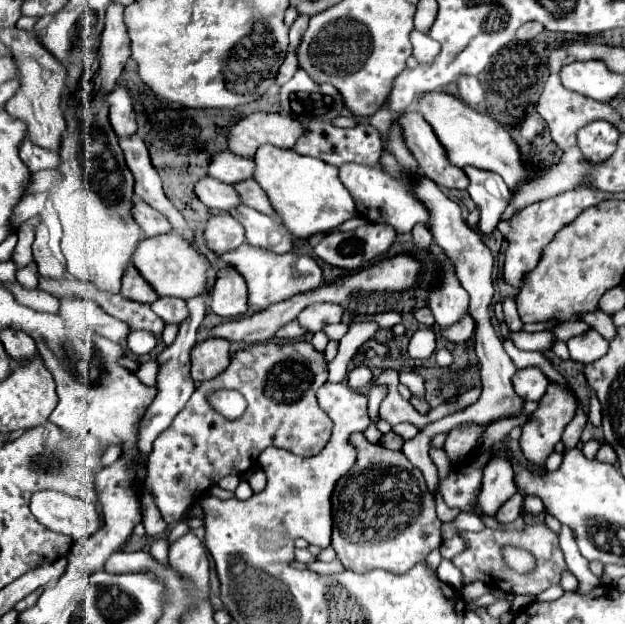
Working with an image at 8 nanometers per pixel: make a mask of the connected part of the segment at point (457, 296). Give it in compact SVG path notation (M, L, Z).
M431 242L431 254L437 262L441 262L443 276L441 276L441 284L429 294L429 308L433 310L437 324L445 328L445 326L451 326L453 322L459 322L463 316L469 314L467 312L469 294L459 284L451 260L443 254L443 250L435 242Z

